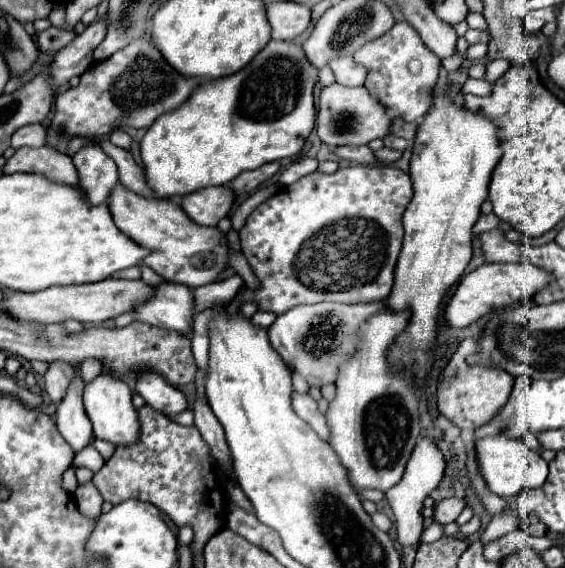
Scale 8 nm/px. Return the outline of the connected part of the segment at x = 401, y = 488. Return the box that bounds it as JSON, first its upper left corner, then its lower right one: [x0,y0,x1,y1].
[386,437,446,545]

